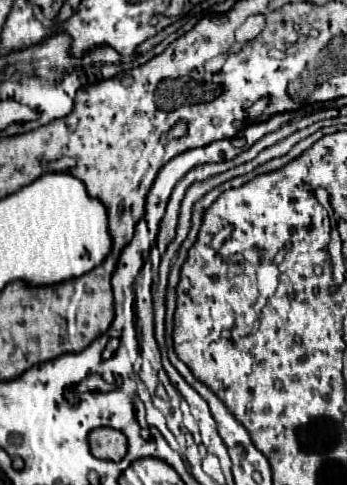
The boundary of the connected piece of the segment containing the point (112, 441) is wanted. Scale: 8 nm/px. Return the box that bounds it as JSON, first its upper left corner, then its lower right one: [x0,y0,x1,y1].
[89,428,127,462]

